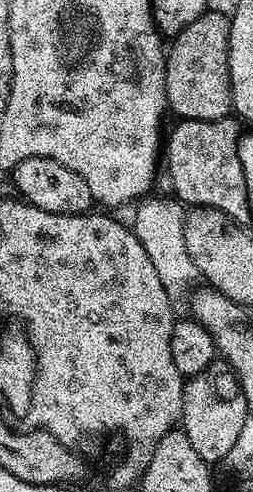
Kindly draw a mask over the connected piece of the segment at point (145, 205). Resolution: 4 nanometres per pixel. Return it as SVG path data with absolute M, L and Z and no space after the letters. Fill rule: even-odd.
M147 197L137 203L138 211L134 214L132 229L135 236L144 244L144 250L148 252L148 258L156 267L156 272L160 275L160 284L168 292L172 300L179 300L191 293L199 281L198 269L194 267L192 256L188 254L188 244L184 242L184 224L186 223L187 207L173 197L154 198Z

